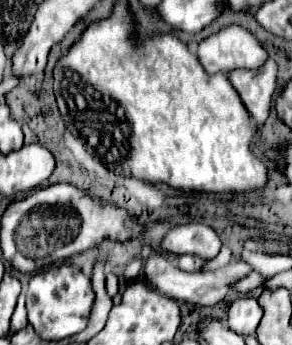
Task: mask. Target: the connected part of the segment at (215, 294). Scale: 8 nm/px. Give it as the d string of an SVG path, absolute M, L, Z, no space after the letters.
M151 255L145 261L143 267L143 275L145 281L159 293L177 299L177 301L189 301L189 303L197 303L197 305L215 305L221 303L225 297L229 297L229 283L245 277L251 271L251 265L245 261L231 261L229 265L225 265L223 269L217 271L209 271L209 273L185 273L181 269L177 269L177 265L161 255Z

